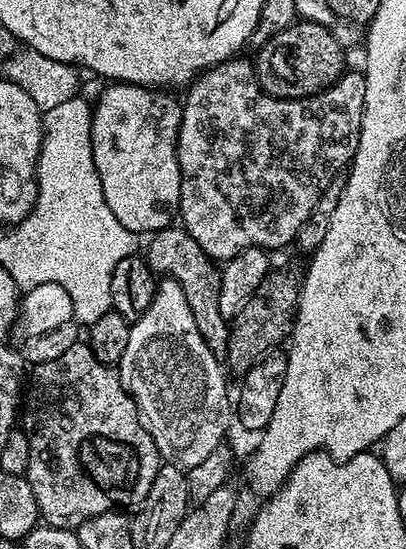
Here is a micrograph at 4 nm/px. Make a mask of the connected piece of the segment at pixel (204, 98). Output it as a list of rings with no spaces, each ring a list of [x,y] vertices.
[[[233,57],[224,63],[215,63],[213,67],[200,72],[192,80],[187,88],[188,96],[183,96],[182,110],[180,112],[180,135],[176,138],[176,156],[180,166],[180,209],[179,222],[182,224],[187,238],[197,247],[206,252],[208,258],[213,261],[227,261],[233,259],[238,253],[242,253],[251,247],[284,247],[291,244],[296,234],[302,229],[302,225],[310,217],[314,205],[322,197],[322,193],[338,176],[351,164],[358,149],[360,140],[360,126],[364,116],[366,105],[366,81],[359,70],[349,70],[340,76],[331,87],[325,91],[319,91],[317,95],[311,95],[305,99],[279,99],[273,95],[267,95],[260,88],[260,82],[256,79],[256,68],[241,57]]]

